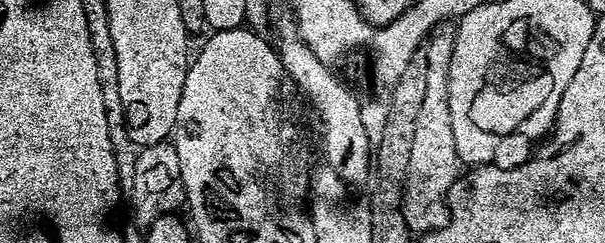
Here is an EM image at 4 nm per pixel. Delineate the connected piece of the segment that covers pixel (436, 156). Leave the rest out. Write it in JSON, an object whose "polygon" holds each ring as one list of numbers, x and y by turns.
{"polygon":[[445,19,429,30,424,42,428,55,428,75,425,76,424,99,421,100,420,113,416,117,406,187,402,194,401,208,406,211,426,209,438,196,439,200,449,190,451,181,455,180,460,169,456,151,456,135,452,135,452,115,448,107,450,64,457,34,455,22]]}

